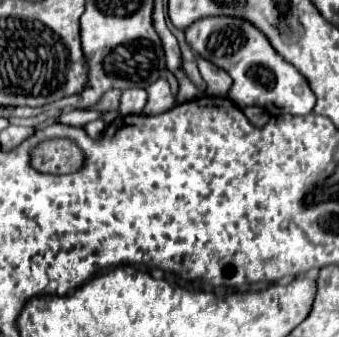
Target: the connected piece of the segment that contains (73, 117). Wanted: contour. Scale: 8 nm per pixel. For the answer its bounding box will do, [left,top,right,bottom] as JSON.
[58,109,101,127]

